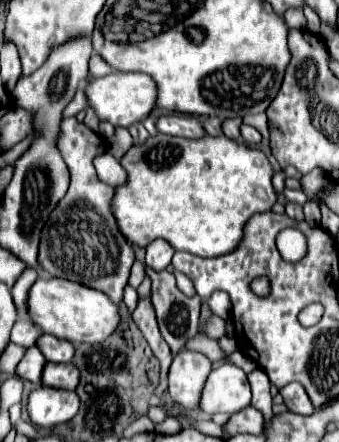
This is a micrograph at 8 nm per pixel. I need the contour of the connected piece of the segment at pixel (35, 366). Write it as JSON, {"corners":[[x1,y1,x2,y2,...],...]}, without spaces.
{"corners":[[28,347,22,361,16,367,16,375,20,379,32,381,32,383,40,383,40,371,44,369,44,355,40,355,40,351,36,351,36,347]]}

